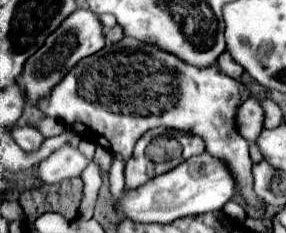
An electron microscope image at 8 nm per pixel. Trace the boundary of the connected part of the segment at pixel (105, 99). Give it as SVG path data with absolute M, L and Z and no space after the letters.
M124 37L80 61L80 65L52 89L50 97L36 107L48 117L68 125L72 131L80 131L88 141L122 155L124 161L132 157L136 141L150 129L168 127L196 133L204 137L208 153L228 161L228 167L234 169L236 187L242 191L244 199L260 207L262 201L252 191L248 143L240 137L236 127L236 109L248 97L248 87L224 75L218 67L210 65L200 69L160 47Z

